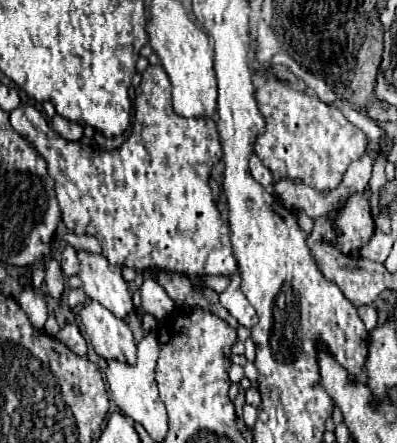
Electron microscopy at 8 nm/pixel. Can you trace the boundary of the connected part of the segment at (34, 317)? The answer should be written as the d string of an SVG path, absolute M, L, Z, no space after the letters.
M25 288L21 292L21 296L17 298L17 302L23 308L23 312L27 314L27 318L31 320L33 328L43 330L43 324L47 320L47 308L45 308L45 300L41 298L41 294L33 288Z

